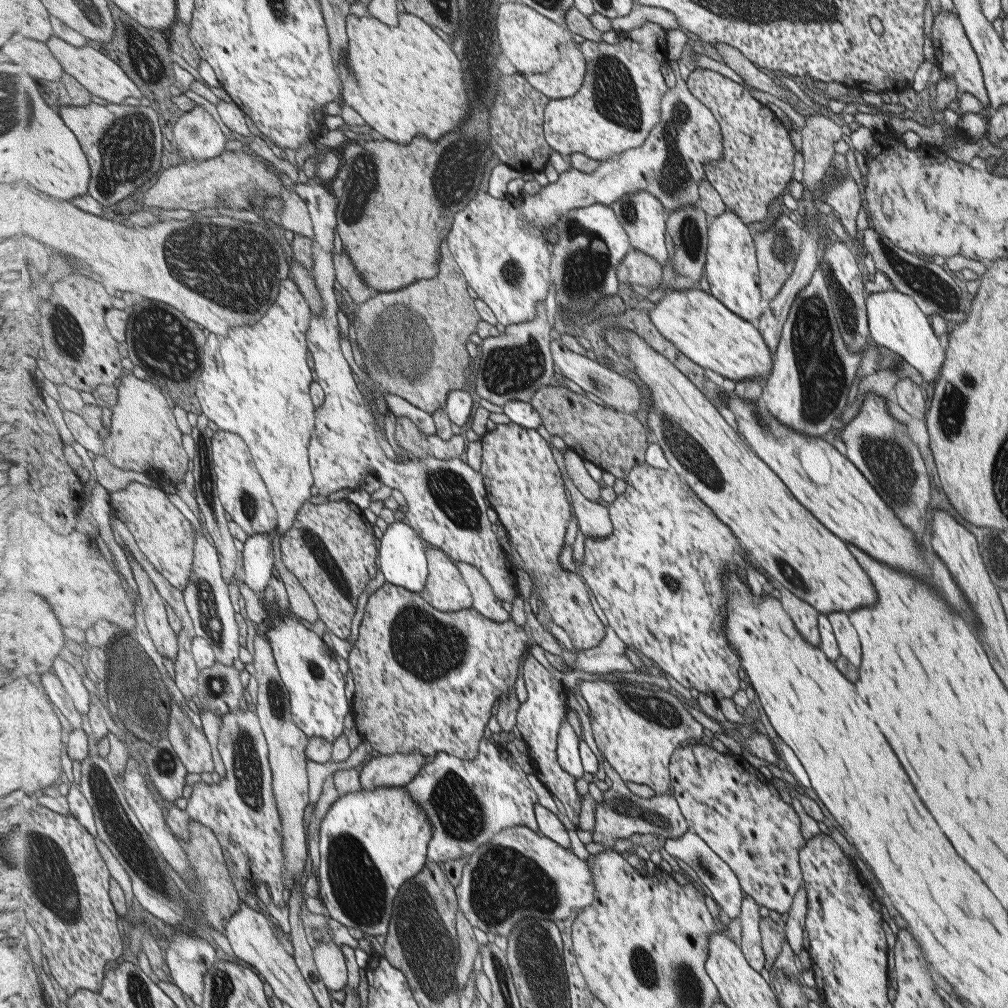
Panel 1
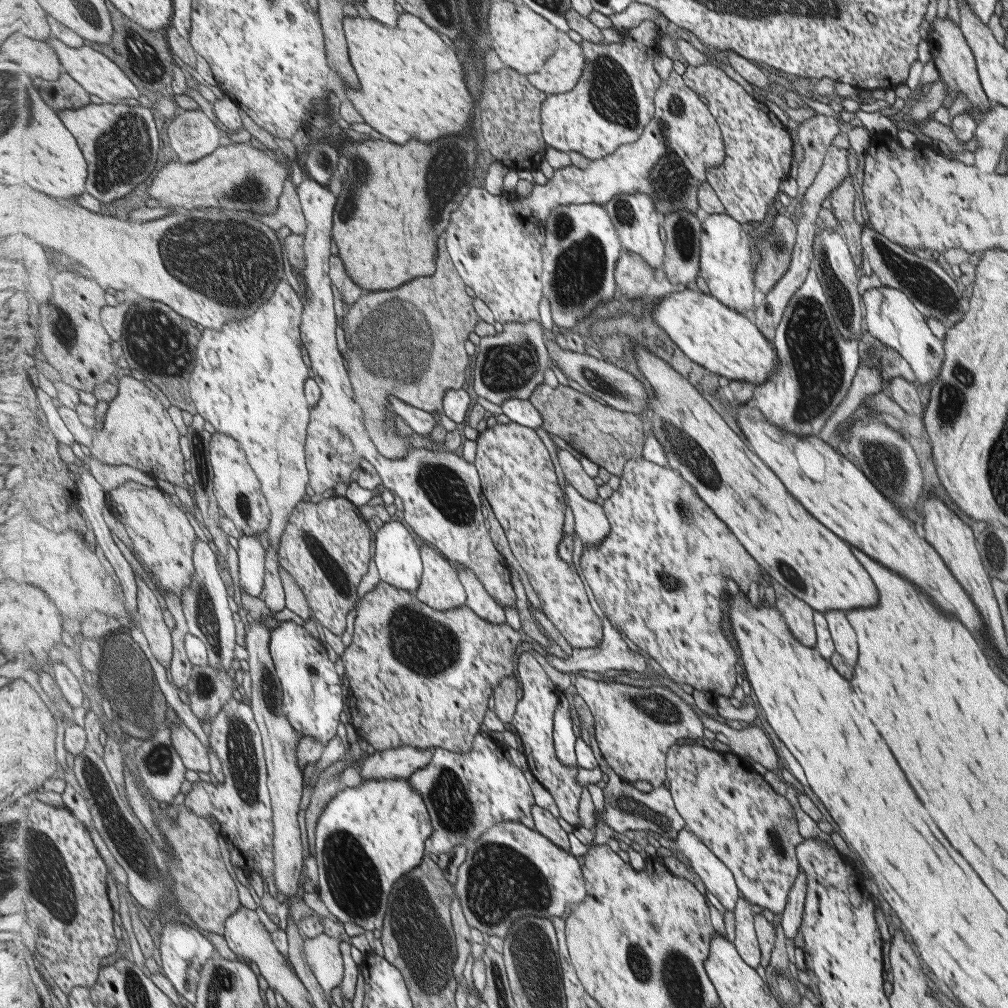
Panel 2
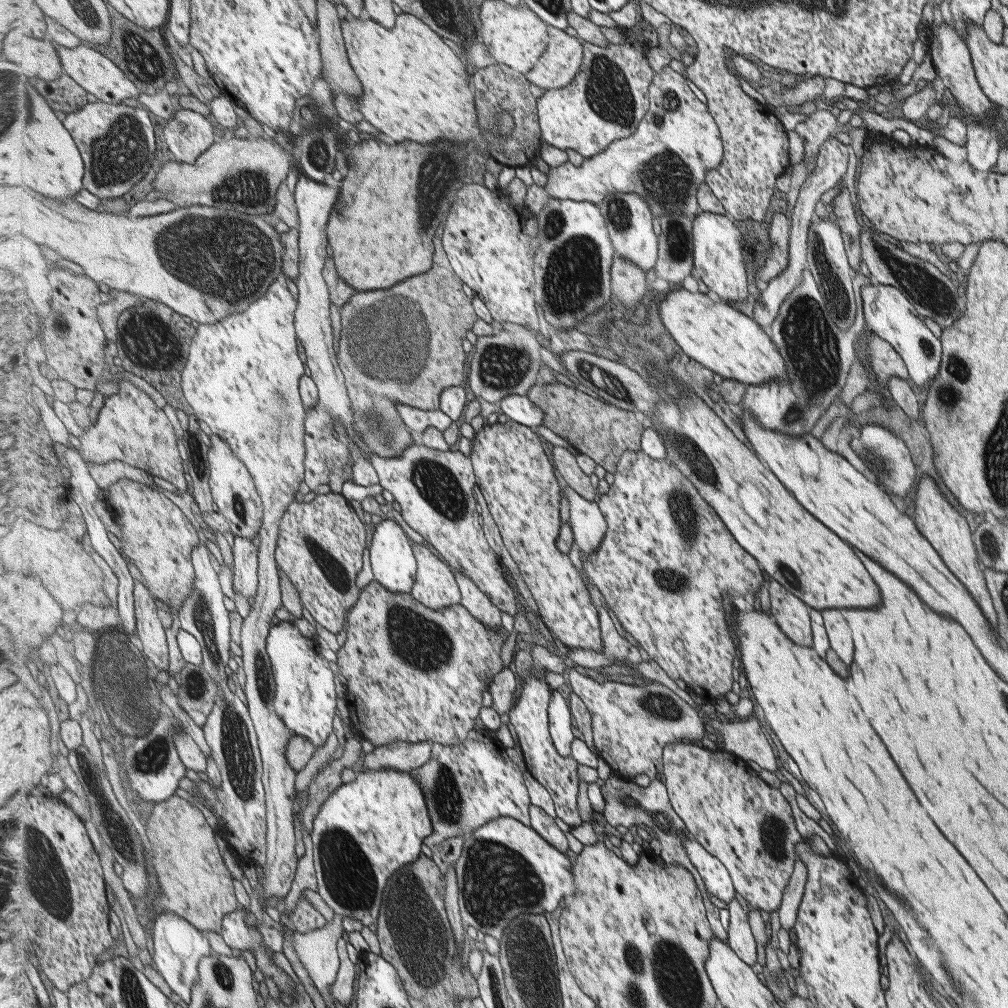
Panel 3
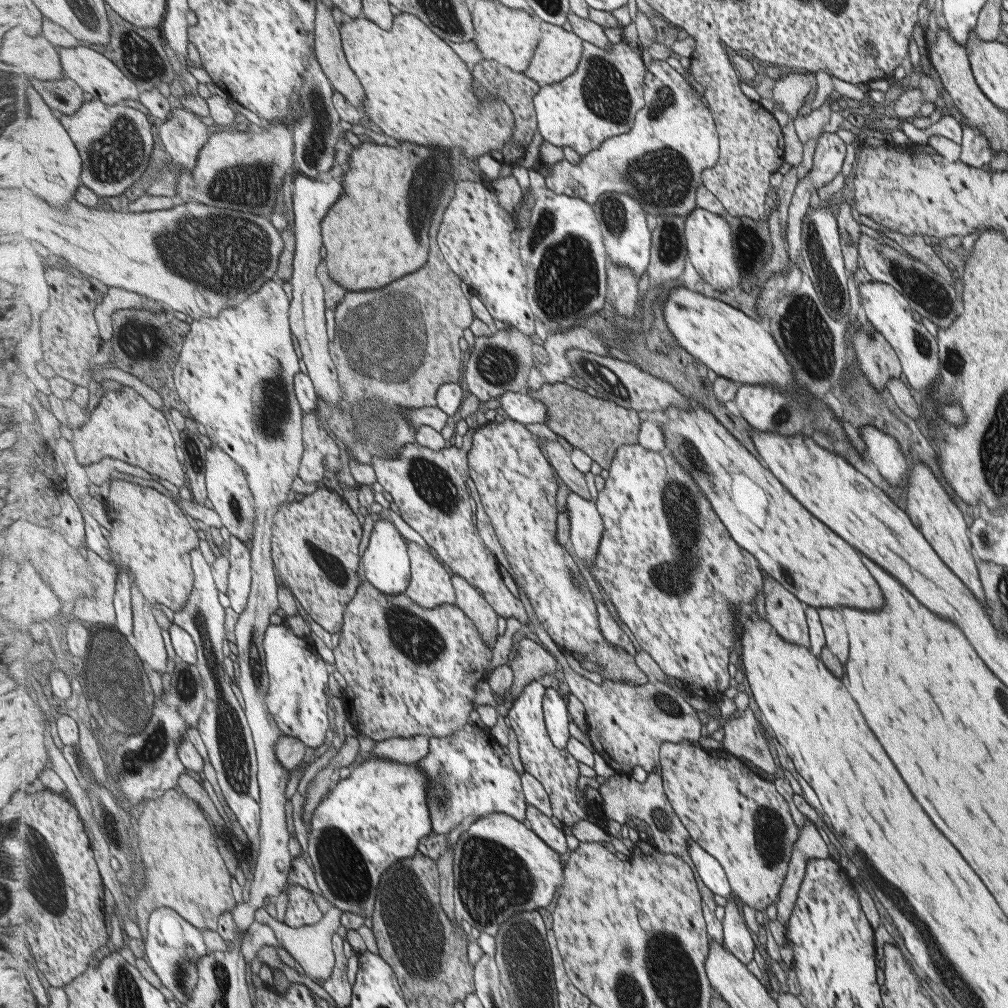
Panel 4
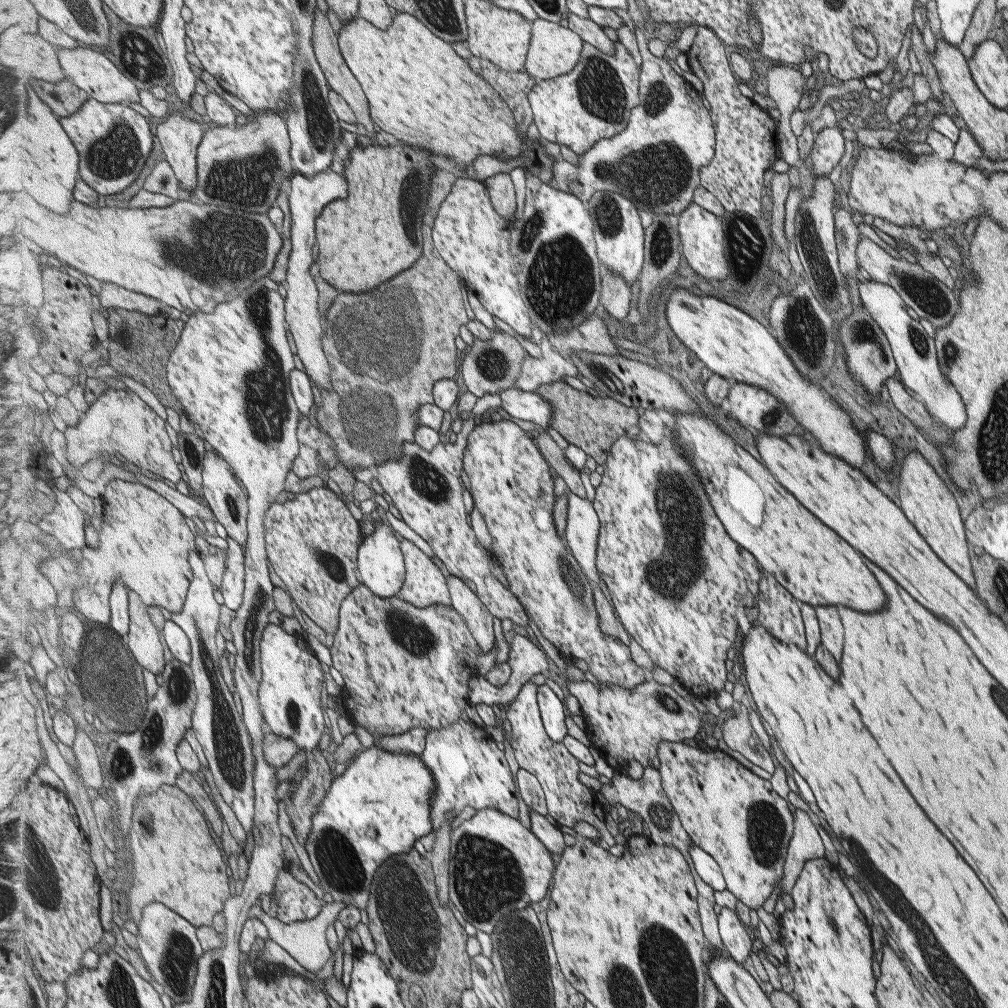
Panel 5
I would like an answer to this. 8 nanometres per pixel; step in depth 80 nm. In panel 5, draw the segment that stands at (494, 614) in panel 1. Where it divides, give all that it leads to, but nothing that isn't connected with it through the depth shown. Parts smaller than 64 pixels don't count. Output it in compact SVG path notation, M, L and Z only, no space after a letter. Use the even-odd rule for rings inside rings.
M447 577L453 608L464 616L477 642L485 653L495 648L495 615L462 578Z

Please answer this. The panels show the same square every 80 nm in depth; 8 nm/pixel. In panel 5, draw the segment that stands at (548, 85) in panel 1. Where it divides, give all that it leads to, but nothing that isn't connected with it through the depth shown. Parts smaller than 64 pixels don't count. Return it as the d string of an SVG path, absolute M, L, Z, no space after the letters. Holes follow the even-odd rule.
M539 17L533 25L532 46L529 49L526 72L538 82L569 74L580 64L584 43L584 39L577 34L577 31L571 30L569 27L565 28L558 22L551 22Z

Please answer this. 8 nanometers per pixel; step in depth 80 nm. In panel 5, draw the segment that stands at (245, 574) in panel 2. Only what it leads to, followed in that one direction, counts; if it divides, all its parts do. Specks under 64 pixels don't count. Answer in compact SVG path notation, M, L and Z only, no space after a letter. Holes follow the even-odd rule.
M229 538L229 566L227 566L227 572L225 572L225 584L223 584L221 592L225 596L225 604L236 611L243 604L246 589L245 549L237 540Z

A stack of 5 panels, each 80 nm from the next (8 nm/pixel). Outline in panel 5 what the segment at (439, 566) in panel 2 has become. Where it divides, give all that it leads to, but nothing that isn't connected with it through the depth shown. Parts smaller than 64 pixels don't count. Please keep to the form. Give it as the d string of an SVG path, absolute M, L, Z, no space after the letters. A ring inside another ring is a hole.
M402 539L402 549L408 568L404 588L397 596L418 607L451 606L451 591L445 573L411 540Z

